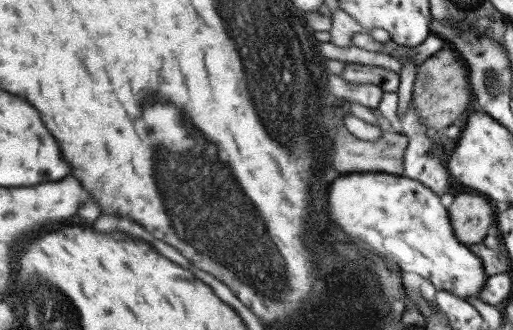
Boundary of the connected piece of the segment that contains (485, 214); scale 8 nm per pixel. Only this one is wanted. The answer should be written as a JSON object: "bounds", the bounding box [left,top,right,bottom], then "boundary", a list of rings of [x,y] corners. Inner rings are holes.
{"bounds":[446,193,495,245],"boundary":[[[477,193],[456,195],[446,212],[456,240],[465,245],[481,242],[495,223],[495,207]]]}

